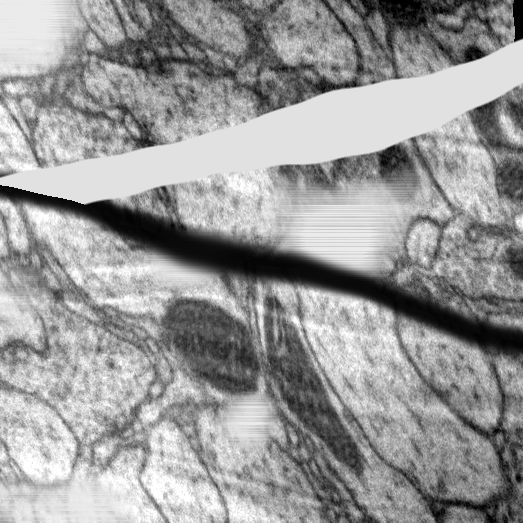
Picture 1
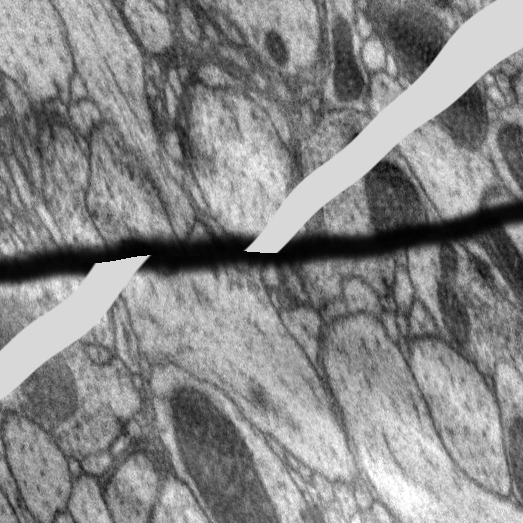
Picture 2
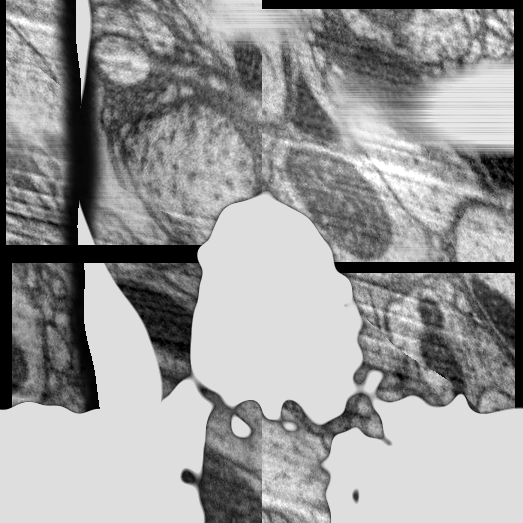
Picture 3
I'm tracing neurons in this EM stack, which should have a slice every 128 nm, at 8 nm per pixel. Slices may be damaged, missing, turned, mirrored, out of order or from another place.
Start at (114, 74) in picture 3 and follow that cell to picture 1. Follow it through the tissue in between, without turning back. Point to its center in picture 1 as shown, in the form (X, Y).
(101, 13)

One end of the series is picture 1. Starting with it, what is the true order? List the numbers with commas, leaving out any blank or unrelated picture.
1, 2, 3

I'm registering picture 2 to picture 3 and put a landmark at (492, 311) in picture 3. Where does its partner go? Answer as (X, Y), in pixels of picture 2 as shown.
(500, 258)

